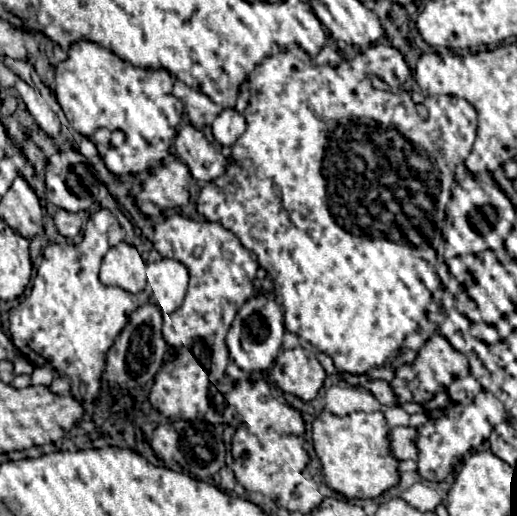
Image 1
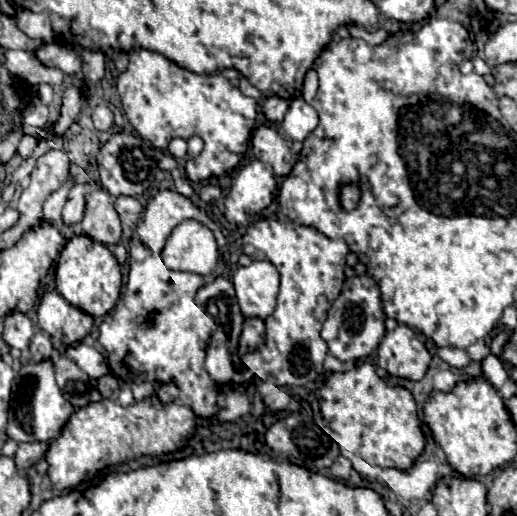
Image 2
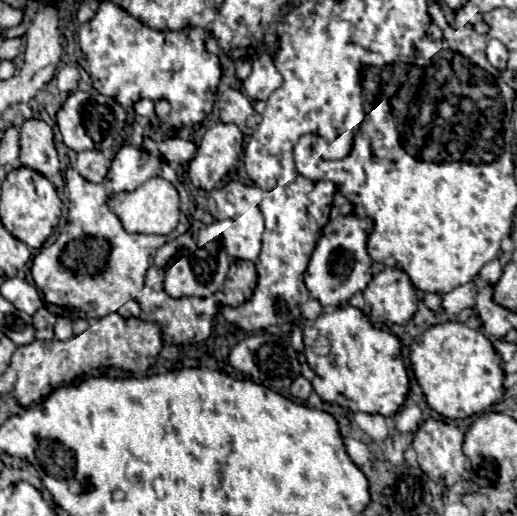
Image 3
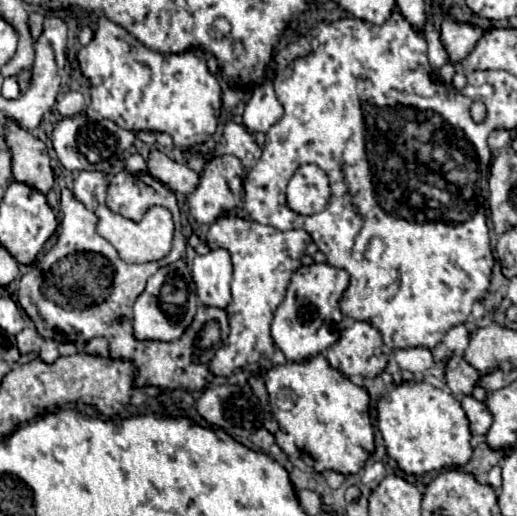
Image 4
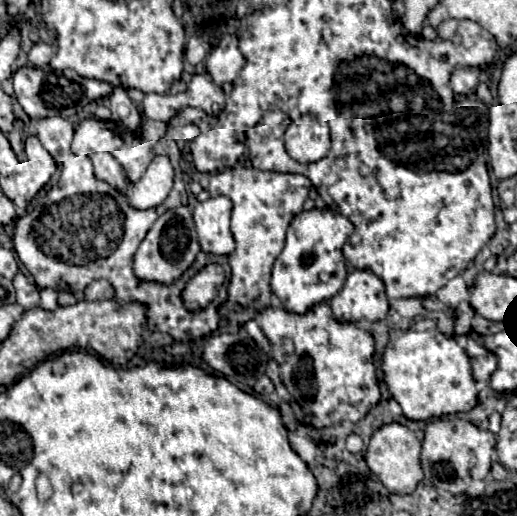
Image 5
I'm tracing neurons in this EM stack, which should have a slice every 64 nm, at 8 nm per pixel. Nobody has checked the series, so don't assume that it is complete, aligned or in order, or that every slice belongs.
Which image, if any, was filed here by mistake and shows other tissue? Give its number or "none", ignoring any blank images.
none

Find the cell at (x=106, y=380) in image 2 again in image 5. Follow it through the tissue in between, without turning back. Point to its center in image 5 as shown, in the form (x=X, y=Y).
(x=29, y=294)

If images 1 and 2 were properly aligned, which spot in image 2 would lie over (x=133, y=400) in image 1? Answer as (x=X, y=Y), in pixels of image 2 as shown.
(x=240, y=402)

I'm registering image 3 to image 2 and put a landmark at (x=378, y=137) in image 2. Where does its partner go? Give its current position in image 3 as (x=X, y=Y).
(x=344, y=100)

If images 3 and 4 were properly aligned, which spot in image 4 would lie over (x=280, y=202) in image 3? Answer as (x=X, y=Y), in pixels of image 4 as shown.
(x=253, y=253)

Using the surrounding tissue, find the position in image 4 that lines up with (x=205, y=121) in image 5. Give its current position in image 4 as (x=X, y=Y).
(x=238, y=171)

